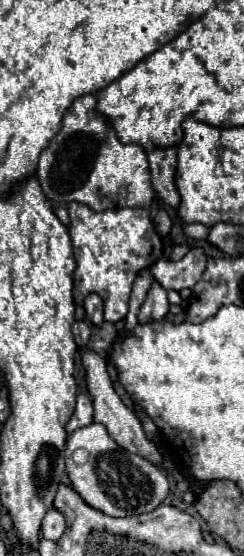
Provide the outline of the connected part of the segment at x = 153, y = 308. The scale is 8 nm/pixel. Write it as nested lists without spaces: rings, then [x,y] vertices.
[[[154,281],[154,283],[150,285],[150,289],[148,289],[148,297],[146,297],[144,305],[140,307],[138,321],[140,321],[140,323],[152,321],[152,319],[160,321],[160,319],[166,317],[168,307],[170,307],[170,303],[168,303],[168,297],[166,297],[166,289],[164,289],[158,281]]]

